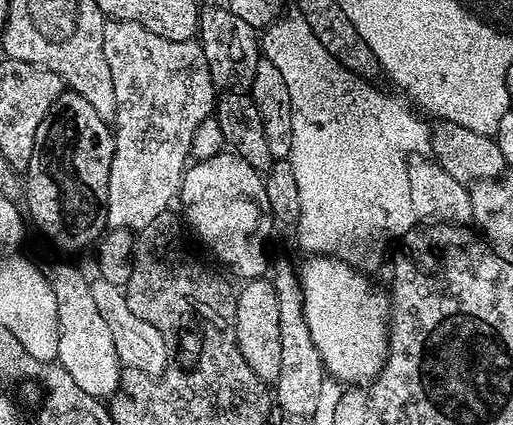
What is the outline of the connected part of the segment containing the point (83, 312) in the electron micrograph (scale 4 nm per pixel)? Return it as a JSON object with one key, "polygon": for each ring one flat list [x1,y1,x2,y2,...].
{"polygon":[[66,269,58,278,56,276,53,278,52,284,58,308,57,364,62,365,64,371,68,371,68,375,72,375,72,379,76,379,76,387,80,387,80,391,99,399,113,397,120,388,118,380,121,379,122,373,124,374,124,366,118,357,116,343,112,339,112,331,108,327,108,323,104,323,104,315,100,315,100,311,96,309,96,299,92,299,90,294,91,282,82,281,81,275,76,270]]}

